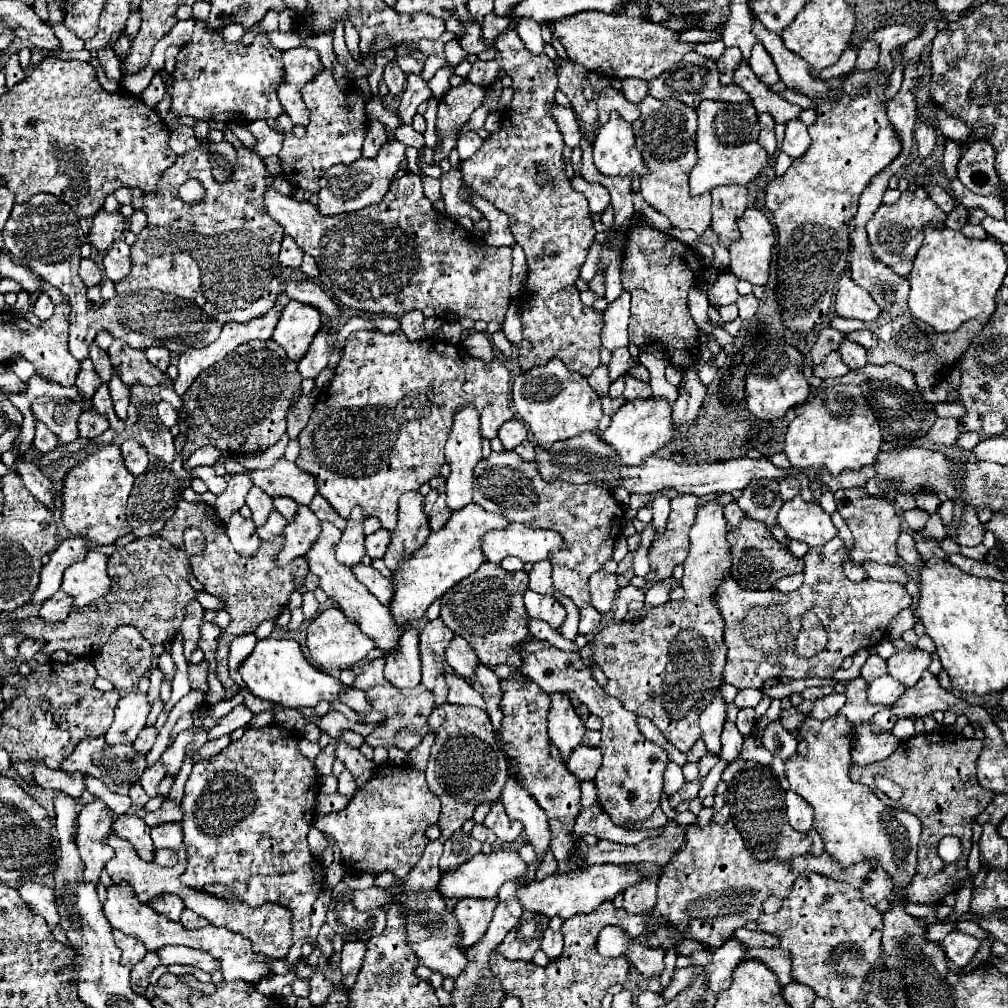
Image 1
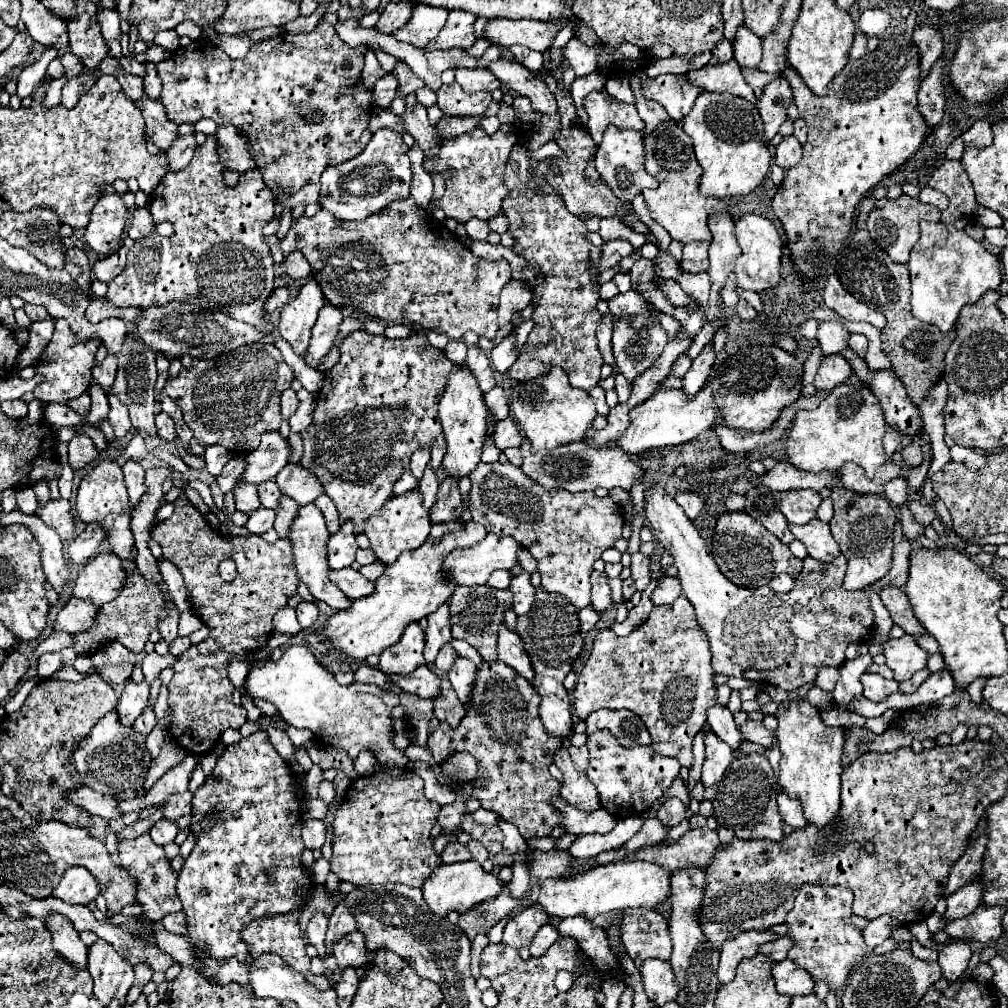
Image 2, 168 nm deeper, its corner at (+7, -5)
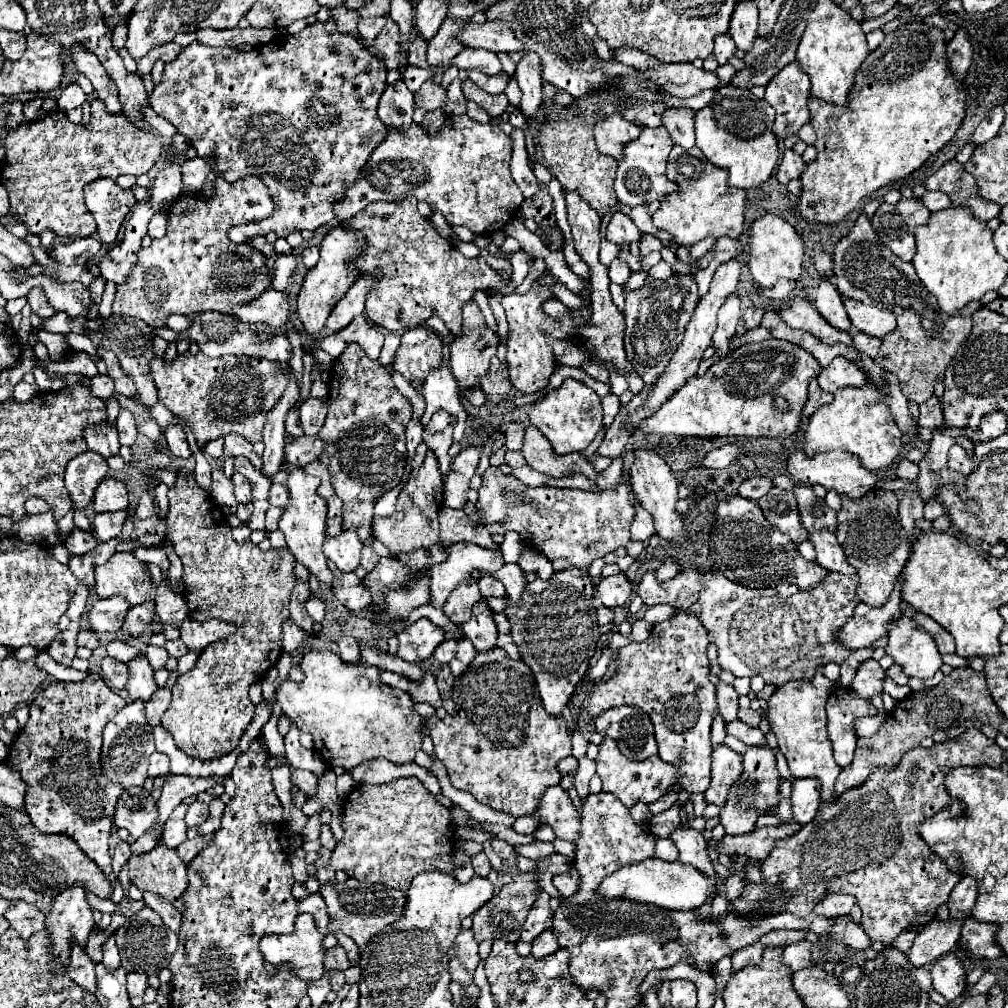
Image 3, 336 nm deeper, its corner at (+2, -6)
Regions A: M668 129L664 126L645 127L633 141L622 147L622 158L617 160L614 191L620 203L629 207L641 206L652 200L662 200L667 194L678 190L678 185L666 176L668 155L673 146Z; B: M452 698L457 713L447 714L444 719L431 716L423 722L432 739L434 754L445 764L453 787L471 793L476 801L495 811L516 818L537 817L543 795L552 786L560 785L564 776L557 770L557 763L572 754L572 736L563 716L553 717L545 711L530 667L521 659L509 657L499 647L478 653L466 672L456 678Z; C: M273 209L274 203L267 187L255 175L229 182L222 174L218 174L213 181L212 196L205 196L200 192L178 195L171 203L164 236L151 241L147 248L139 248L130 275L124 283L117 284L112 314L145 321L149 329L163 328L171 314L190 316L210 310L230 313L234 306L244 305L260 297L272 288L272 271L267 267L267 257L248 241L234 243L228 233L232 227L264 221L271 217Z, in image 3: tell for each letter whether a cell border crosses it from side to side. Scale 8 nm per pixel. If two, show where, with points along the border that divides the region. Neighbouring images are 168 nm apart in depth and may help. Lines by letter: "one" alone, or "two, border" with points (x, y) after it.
A: one
B: one
C: one

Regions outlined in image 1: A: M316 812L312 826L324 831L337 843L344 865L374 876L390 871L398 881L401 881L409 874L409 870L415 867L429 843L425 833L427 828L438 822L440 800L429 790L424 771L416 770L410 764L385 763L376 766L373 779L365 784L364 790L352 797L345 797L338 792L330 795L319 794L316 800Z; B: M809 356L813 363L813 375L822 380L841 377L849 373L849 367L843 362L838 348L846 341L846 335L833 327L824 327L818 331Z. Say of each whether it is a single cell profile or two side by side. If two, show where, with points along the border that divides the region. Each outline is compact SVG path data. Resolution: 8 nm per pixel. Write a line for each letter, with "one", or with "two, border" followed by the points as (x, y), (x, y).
A: two, border (352, 797), (341, 810), (317, 813)
B: two, border (837, 350), (831, 350), (822, 361), (813, 364)

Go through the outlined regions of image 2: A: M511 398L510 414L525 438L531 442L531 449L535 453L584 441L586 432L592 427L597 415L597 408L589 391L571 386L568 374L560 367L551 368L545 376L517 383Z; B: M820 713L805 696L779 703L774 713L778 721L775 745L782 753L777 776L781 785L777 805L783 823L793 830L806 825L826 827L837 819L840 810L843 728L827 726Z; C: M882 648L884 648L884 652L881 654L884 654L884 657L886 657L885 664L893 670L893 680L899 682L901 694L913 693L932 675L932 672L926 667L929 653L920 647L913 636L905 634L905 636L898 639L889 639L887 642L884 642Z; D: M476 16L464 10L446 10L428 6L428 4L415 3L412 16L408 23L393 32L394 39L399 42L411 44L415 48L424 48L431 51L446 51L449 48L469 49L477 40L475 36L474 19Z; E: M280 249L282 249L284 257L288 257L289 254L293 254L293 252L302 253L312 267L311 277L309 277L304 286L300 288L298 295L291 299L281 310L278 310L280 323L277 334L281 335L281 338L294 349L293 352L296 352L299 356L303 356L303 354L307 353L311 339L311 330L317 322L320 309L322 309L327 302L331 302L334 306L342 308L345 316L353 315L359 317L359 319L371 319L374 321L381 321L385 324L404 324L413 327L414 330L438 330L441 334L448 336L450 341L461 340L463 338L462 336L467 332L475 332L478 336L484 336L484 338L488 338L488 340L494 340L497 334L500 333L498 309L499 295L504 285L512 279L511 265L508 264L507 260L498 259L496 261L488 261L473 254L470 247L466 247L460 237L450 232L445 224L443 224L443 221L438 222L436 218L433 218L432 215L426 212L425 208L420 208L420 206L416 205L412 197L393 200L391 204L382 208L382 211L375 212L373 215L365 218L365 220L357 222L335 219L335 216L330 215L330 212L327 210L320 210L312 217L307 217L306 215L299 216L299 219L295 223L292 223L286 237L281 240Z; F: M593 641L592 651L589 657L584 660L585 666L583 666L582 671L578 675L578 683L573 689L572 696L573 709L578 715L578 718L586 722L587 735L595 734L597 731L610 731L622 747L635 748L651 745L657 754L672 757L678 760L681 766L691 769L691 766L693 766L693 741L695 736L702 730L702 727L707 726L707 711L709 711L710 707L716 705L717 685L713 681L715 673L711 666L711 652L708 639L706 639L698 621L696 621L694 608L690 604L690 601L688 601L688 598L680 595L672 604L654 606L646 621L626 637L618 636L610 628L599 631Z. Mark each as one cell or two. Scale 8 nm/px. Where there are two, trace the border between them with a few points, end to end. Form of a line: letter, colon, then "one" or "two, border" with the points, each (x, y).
A: one
B: two, border (780, 790), (799, 801), (807, 824)
C: two, border (926, 668), (919, 669), (909, 678), (899, 682)
D: two, border (449, 11), (443, 26), (425, 46), (425, 49)
E: two, border (311, 277), (317, 281), (327, 301)
F: two, border (583, 720), (598, 708), (630, 709), (640, 718), (645, 726), (650, 736), (651, 744)

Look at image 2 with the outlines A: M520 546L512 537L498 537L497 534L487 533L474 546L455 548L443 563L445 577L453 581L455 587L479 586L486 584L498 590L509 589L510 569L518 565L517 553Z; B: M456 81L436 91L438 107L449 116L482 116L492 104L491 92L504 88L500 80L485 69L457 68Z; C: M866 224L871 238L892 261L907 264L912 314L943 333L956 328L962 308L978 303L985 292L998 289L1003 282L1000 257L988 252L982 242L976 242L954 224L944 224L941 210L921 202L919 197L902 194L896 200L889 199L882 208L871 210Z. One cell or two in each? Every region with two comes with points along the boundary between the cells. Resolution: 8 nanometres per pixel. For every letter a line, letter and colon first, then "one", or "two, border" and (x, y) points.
A: two, border (509, 570), (497, 569), (486, 582)
B: two, border (455, 82), (468, 93), (481, 90), (490, 92)
C: two, border (940, 221), (924, 218), (919, 223), (919, 236), (912, 246), (907, 263)

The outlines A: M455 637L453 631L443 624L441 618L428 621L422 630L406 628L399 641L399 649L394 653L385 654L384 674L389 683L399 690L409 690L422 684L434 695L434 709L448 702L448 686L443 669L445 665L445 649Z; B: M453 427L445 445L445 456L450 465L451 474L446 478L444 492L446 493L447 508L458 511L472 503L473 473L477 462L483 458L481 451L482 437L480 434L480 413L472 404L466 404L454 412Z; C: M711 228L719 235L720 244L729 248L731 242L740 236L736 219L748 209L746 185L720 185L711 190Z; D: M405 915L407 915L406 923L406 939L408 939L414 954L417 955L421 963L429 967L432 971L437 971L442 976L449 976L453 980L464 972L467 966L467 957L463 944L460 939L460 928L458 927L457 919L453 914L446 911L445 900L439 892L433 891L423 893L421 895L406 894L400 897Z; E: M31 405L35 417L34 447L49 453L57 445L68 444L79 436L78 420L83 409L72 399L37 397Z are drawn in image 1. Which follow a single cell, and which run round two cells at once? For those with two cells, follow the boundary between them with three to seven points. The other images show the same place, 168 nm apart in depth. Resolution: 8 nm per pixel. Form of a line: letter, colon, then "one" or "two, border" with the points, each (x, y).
A: two, border (420, 630), (418, 634), (418, 650), (421, 661), (421, 683)
B: one
C: one
D: one
E: two, border (35, 418), (38, 418), (56, 436), (59, 442)

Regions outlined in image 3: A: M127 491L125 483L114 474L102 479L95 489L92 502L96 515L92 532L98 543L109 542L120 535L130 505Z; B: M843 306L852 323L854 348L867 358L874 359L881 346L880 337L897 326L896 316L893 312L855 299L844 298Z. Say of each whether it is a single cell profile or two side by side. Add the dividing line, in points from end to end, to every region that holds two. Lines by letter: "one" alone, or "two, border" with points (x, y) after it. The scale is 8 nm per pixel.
A: two, border (127, 510), (121, 509), (96, 513)
B: two, border (853, 331), (862, 331), (879, 338)

